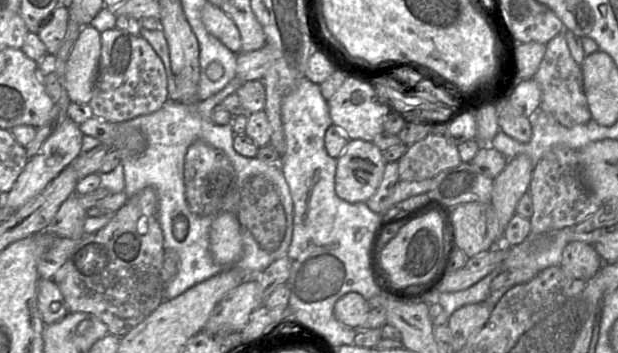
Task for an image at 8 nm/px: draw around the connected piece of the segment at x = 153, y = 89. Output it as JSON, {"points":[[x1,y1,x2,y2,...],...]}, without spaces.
{"points":[[117,27,101,33,101,57,93,95,89,102,93,115,107,122,124,122,158,111,169,100,165,66,141,35]]}

